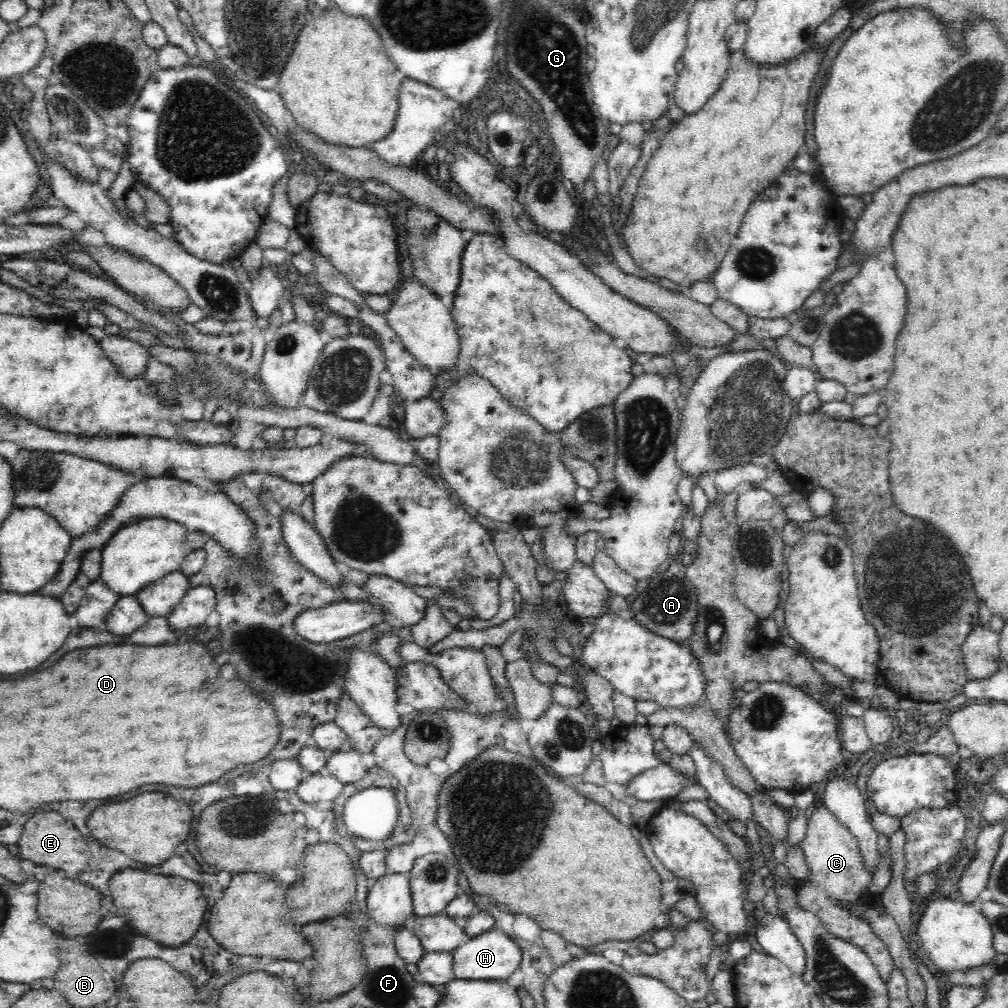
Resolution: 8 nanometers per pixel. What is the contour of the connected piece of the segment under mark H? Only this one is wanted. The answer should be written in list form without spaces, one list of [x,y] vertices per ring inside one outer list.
[[[490,930],[478,937],[465,939],[451,953],[453,978],[456,980],[497,980],[505,981],[522,960],[522,952],[510,936],[502,931]]]

